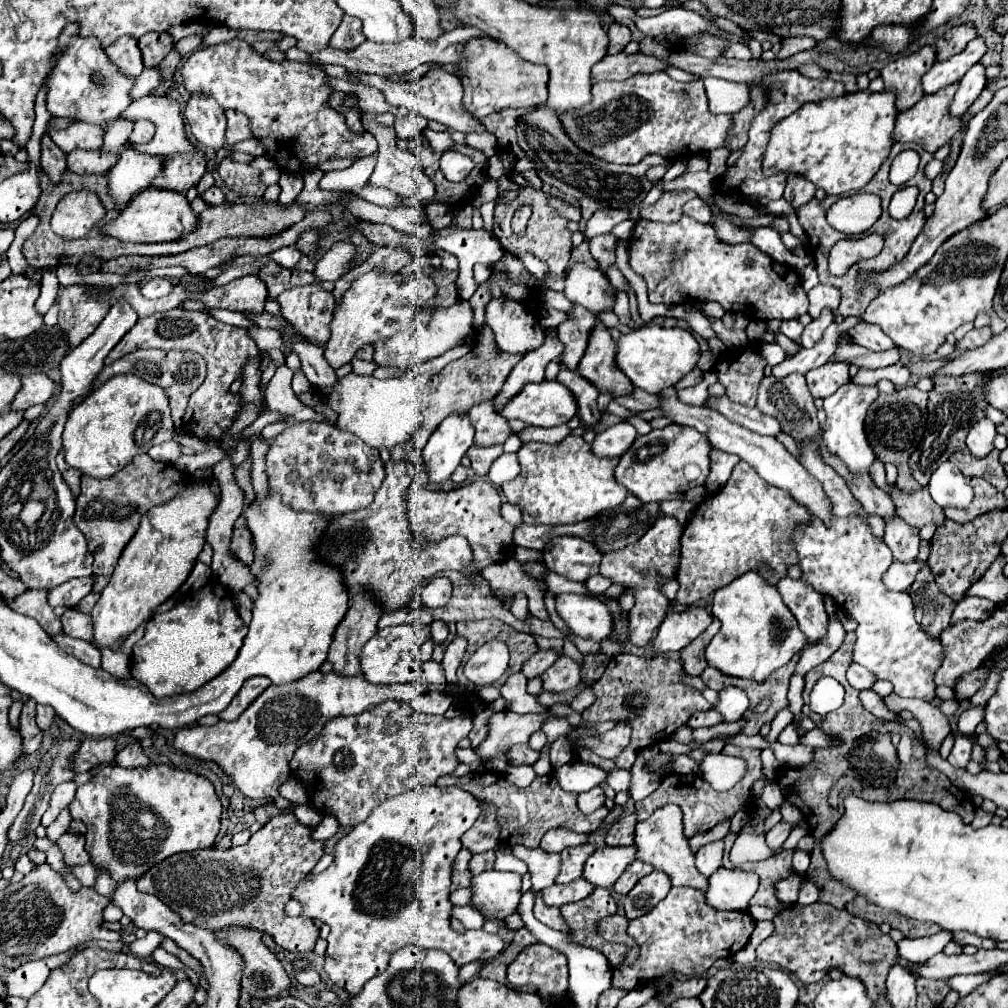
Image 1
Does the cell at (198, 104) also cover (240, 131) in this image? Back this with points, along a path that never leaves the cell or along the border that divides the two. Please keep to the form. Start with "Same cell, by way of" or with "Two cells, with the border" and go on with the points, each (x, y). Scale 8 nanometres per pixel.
Two cells, with the border (225, 148), (225, 129), (227, 126), (227, 118), (225, 115), (226, 110)

